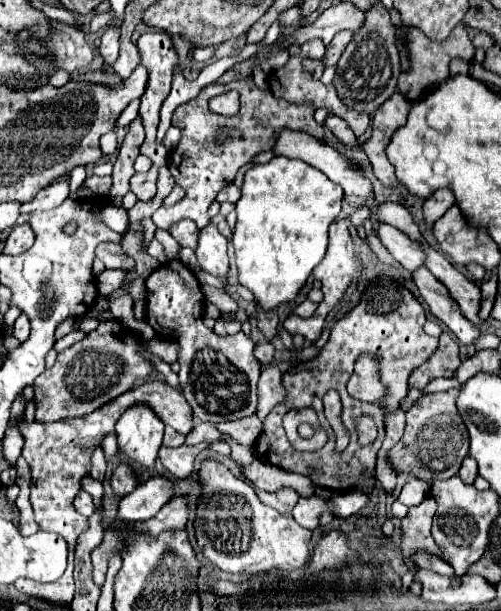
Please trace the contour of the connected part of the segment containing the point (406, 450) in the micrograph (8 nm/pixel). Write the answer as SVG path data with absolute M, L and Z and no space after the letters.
M459 389L423 395L407 413L407 425L397 447L387 453L389 463L397 473L407 473L427 483L455 477L469 449L469 433L457 413L455 399Z

